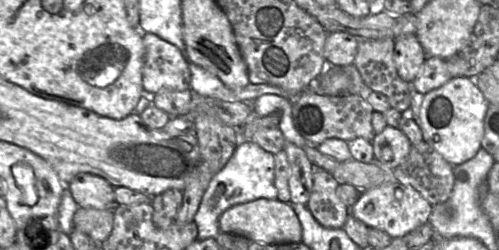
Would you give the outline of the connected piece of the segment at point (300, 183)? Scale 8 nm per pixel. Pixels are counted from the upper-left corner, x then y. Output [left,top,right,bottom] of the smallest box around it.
[284,141,313,204]

